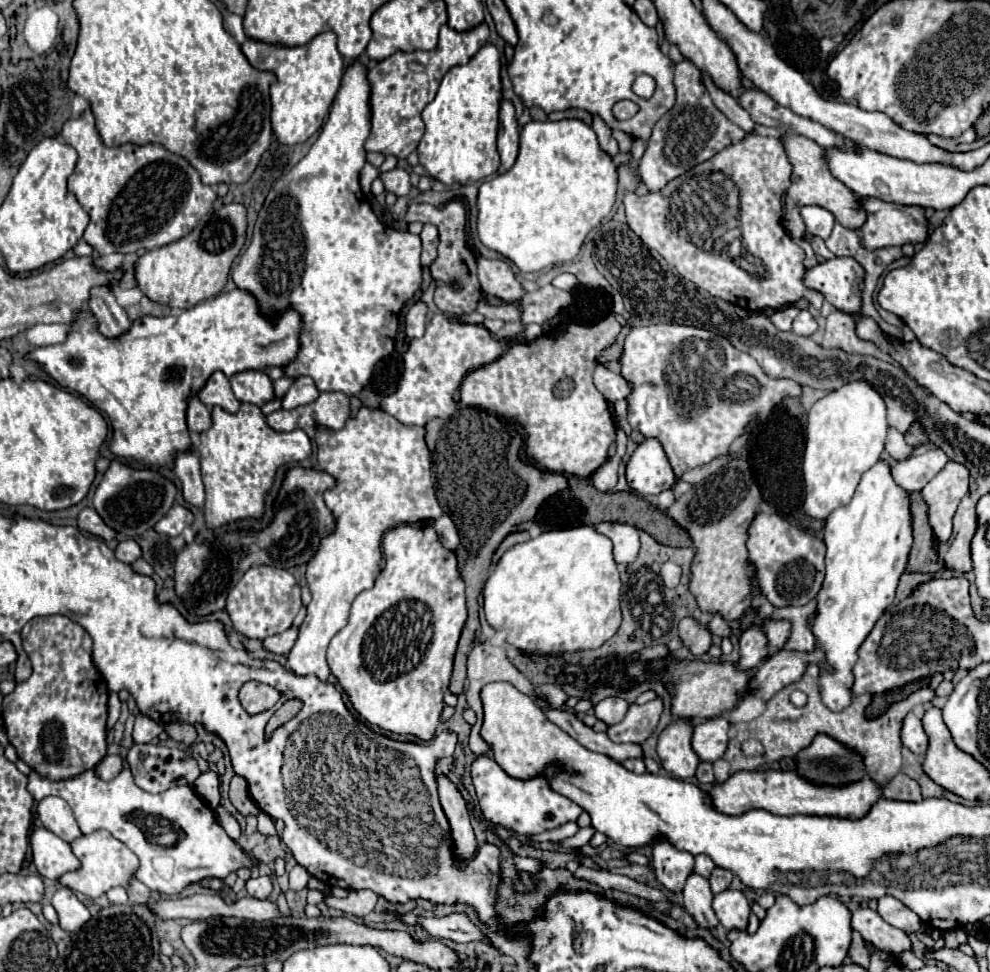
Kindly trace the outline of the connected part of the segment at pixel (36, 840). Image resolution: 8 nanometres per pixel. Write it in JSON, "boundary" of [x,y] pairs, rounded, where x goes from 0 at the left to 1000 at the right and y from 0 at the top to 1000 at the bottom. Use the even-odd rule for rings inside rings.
{"boundary":[[[43,851],[33,853],[31,873],[33,888],[39,900],[45,904],[62,904],[66,898],[78,896],[82,892],[80,884],[72,876],[72,869]]]}

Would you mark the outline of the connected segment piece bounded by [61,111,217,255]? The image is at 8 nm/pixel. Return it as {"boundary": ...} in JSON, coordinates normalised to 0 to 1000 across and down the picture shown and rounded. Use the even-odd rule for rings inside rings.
{"boundary":[[[92,114],[80,122],[70,122],[62,141],[80,159],[68,190],[92,223],[84,246],[102,262],[138,260],[175,250],[193,240],[219,205],[215,192],[203,188],[201,178],[185,162],[159,147],[106,151]]]}

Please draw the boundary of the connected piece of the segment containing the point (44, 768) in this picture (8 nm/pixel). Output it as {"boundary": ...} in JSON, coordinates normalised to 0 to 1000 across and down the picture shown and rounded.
{"boundary":[[[66,633],[35,635],[23,649],[23,668],[29,674],[33,692],[27,701],[17,703],[15,711],[5,715],[3,740],[9,764],[17,771],[19,781],[25,783],[39,799],[52,803],[66,803],[96,791],[108,777],[108,703],[94,684],[94,657],[90,651]]]}

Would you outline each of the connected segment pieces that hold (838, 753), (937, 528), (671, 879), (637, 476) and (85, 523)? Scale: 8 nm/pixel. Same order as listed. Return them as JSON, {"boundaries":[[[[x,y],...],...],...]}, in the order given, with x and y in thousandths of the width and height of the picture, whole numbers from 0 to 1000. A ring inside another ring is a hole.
{"boundaries":[[[[827,754],[823,756],[823,760],[819,762],[817,769],[809,771],[803,779],[803,793],[809,801],[821,806],[821,808],[839,808],[839,810],[852,810],[852,808],[860,808],[860,806],[866,806],[870,801],[874,801],[876,793],[874,793],[874,785],[872,785],[872,779],[858,771],[854,764],[847,764],[845,760],[837,758],[835,754]]],[[[959,474],[934,501],[932,511],[938,520],[938,538],[948,559],[955,559],[963,544],[963,530],[969,515],[979,505],[979,485],[971,476]]],[[[664,861],[660,865],[658,878],[660,878],[660,892],[664,904],[678,919],[688,917],[694,900],[700,896],[700,880],[682,873],[672,861]]],[[[652,452],[647,458],[643,458],[637,472],[633,474],[631,491],[633,491],[633,499],[645,509],[666,509],[670,503],[676,503],[682,497],[680,483],[678,483],[678,478],[672,470],[672,464],[664,452]]],[[[86,522],[86,524],[80,528],[80,542],[82,542],[84,546],[96,550],[96,552],[106,555],[106,557],[114,557],[116,550],[118,550],[112,542],[108,542],[108,540],[104,538],[104,534],[100,532],[100,528],[98,528],[96,524],[90,524],[90,522]]]]}

